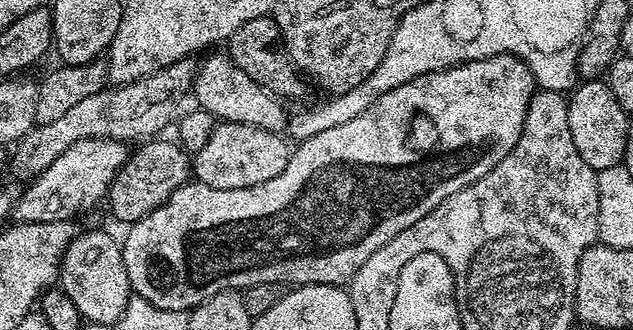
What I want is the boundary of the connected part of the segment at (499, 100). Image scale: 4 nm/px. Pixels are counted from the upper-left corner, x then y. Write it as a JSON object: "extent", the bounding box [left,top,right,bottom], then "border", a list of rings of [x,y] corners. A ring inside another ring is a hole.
{"extent":[122,55,537,312],"border":[[[491,55],[485,59],[475,59],[469,63],[459,63],[457,67],[447,67],[444,71],[431,71],[425,75],[414,77],[414,81],[406,81],[406,85],[398,85],[398,89],[390,89],[390,93],[382,93],[354,121],[346,121],[346,125],[334,125],[334,129],[322,129],[314,137],[303,140],[300,147],[291,152],[288,157],[286,169],[278,173],[278,177],[270,177],[262,185],[254,185],[246,189],[214,189],[210,185],[199,181],[189,181],[179,187],[171,197],[163,203],[154,213],[142,217],[138,222],[131,224],[128,228],[128,236],[122,242],[124,253],[124,264],[128,280],[133,292],[139,298],[150,301],[158,309],[170,309],[171,311],[191,312],[202,301],[214,297],[214,293],[229,289],[243,289],[250,285],[259,283],[279,283],[281,285],[303,285],[313,283],[314,285],[341,285],[351,284],[352,278],[366,265],[370,253],[378,253],[386,241],[398,237],[402,229],[410,229],[414,221],[422,221],[426,213],[430,213],[446,197],[474,185],[502,157],[506,157],[518,145],[518,137],[524,128],[524,122],[528,116],[528,106],[534,92],[537,90],[536,81],[533,79],[530,69],[516,55]]]}

